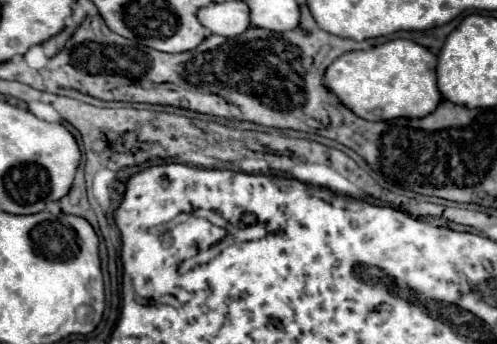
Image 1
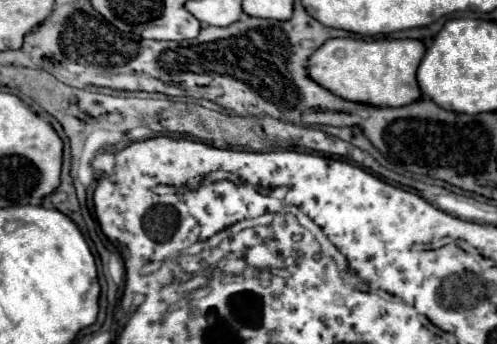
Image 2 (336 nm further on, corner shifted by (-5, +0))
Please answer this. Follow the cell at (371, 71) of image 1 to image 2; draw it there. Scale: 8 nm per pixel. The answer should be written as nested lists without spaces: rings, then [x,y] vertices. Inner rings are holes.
[[[337,37],[323,43],[309,57],[309,77],[327,91],[355,103],[375,107],[403,107],[421,97],[415,73],[423,59],[425,45],[417,39],[375,39],[363,41]]]

